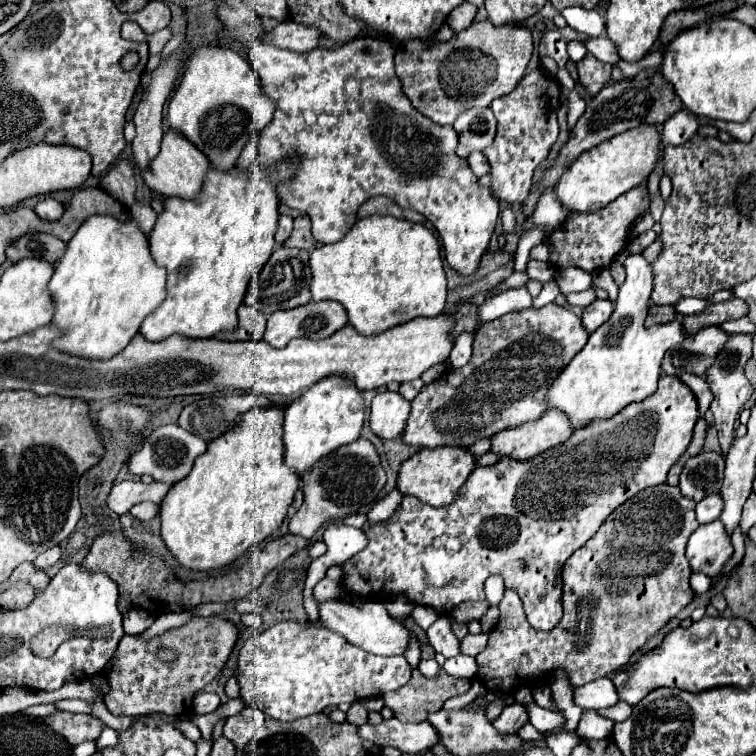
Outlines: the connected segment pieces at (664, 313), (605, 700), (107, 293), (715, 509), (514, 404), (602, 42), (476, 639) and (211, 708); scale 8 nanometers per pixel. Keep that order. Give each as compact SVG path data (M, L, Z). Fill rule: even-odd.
M651 304L649 306L649 314L647 314L647 320L645 320L645 326L655 326L655 324L667 324L675 318L675 310L673 306L657 306L657 304Z
M601 678L591 684L585 684L583 688L577 688L573 694L573 702L581 708L601 710L617 702L617 690L609 678Z
M93 214L69 240L67 252L55 264L55 274L49 282L49 292L57 304L53 324L65 332L53 342L53 346L61 352L91 360L113 358L139 332L141 322L165 300L165 282L167 272L155 264L149 252L149 240L139 232L139 228L135 228L135 220L129 218L119 222L107 214Z
M711 494L711 496L705 496L701 502L697 502L695 506L695 514L697 514L697 522L699 524L707 524L707 522L713 522L719 518L723 510L723 500L719 494Z
M547 304L537 310L505 314L493 322L481 324L475 336L471 360L461 368L447 368L437 380L433 380L431 384L425 384L421 392L415 396L415 400L411 402L413 410L407 418L401 440L405 444L419 446L419 448L421 446L423 448L437 448L437 446L467 448L481 438L537 420L547 410L545 394L551 382L565 368L567 360L571 360L579 352L579 348L587 344L587 338L589 338L589 332L583 328L579 316L557 304Z
M607 36L589 38L589 40L587 40L587 50L589 50L595 58L599 58L601 62L609 62L609 64L613 64L613 66L621 60L615 44L611 44L611 40L609 40Z
M482 632L477 635L469 633L465 638L460 640L461 652L465 655L475 657L486 647L488 639L489 633L487 632Z
M203 692L203 694L195 696L193 702L197 704L197 708L195 708L195 704L193 704L193 710L197 710L197 714L215 712L215 710L219 708L219 704L221 704L221 702L219 702L219 696L213 694L213 692Z

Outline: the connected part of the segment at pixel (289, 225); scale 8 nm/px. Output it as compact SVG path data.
M281 216L279 218L279 228L275 232L275 242L281 246L289 236L291 236L291 230L293 230L293 218L291 216Z

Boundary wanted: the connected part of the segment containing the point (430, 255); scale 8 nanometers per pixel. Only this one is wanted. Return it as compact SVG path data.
M367 216L367 218L361 218L355 222L355 226L347 232L347 236L335 244L323 244L319 248L315 248L309 256L309 264L311 264L311 296L315 302L319 300L337 300L343 304L345 312L347 312L347 318L349 318L349 324L353 324L357 328L357 332L365 334L365 336L371 336L371 334L379 334L391 326L397 326L397 324L403 324L413 318L431 318L431 316L437 316L441 314L443 306L445 306L445 298L447 298L447 280L445 280L445 270L443 270L443 260L439 256L439 242L437 238L433 236L431 230L427 230L423 224L419 222L409 222L409 220L403 220L403 218L393 218L393 216Z

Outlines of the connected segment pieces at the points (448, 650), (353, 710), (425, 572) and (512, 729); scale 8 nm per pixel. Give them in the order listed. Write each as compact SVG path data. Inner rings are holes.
M441 616L426 631L429 644L435 652L441 652L445 658L459 654L459 640L451 632L451 624L445 616Z
M357 702L357 704L351 704L351 708L347 710L347 716L345 716L345 722L349 722L349 724L355 724L355 726L361 726L361 724L365 724L367 722L367 708L361 704L361 702Z
M663 374L659 378L659 388L655 394L651 394L647 400L641 400L641 402L635 402L635 404L629 404L627 408L623 408L623 412L615 414L611 420L599 420L595 424L589 424L585 428L579 428L571 434L569 440L565 440L563 444L531 458L531 460L515 460L515 458L503 458L499 460L497 464L493 466L483 466L483 468L475 468L475 472L467 478L467 484L459 490L459 496L457 500L453 500L451 504L447 506L441 506L441 508L433 508L433 506L427 506L423 502L419 502L417 498L413 496L405 496L403 498L403 506L399 510L399 514L389 520L387 524L383 526L363 526L367 538L369 538L369 546L365 550L361 550L359 554L355 554L353 558L349 558L343 566L345 570L345 576L343 576L343 584L345 588L355 594L355 596L361 596L361 598L369 598L369 600L379 600L379 602L387 602L389 596L395 596L399 592L407 594L407 598L415 604L423 604L423 606L429 606L433 608L435 612L439 614L447 614L451 612L459 602L465 602L465 600L483 600L485 598L485 580L491 576L491 574L499 574L505 582L505 588L511 588L519 594L519 598L523 600L523 606L525 606L525 614L527 614L527 620L533 628L537 630L551 630L559 624L561 616L563 616L563 606L561 606L561 568L565 564L565 560L577 550L581 548L597 530L599 526L605 522L605 518L617 508L621 506L627 498L635 496L639 490L643 488L649 488L649 486L655 486L655 484L663 484L667 480L667 472L669 468L677 462L677 458L687 450L691 438L693 438L693 428L695 428L695 422L699 418L699 406L697 406L697 398L695 394L689 390L689 386L685 386L677 376L667 376Z
M513 702L509 706L503 708L501 716L493 722L493 726L499 730L499 732L505 732L505 734L515 734L523 724L529 722L529 714L527 714L527 706L521 704L521 702Z

